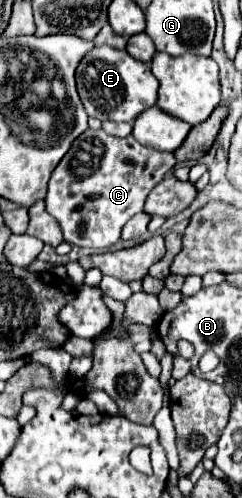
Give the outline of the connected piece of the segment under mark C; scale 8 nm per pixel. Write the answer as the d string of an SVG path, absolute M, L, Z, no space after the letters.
M103 129L83 131L55 167L45 197L47 211L59 221L63 239L77 247L105 249L119 241L123 225L139 211L151 189L173 169L173 153L161 153L139 145L133 135L125 139L107 135Z

